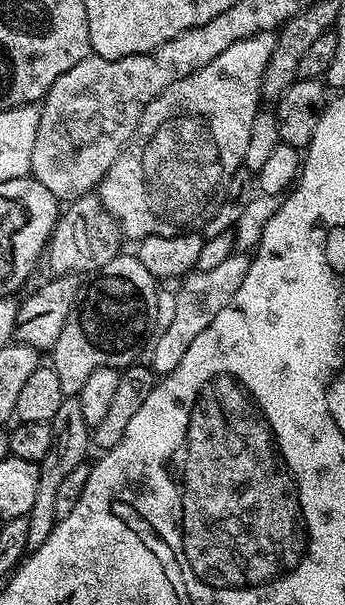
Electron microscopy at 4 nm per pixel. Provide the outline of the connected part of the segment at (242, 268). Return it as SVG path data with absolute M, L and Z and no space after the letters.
M234 251L227 259L223 259L223 263L219 263L219 267L211 271L194 271L178 284L182 285L178 287L177 298L173 301L173 314L161 338L152 342L151 368L154 373L164 375L179 367L179 359L187 355L187 347L191 347L191 342L207 328L207 323L211 323L211 319L215 319L223 307L233 304L233 296L239 291L239 283L243 283L243 275L247 275L249 263L250 258L244 252Z

